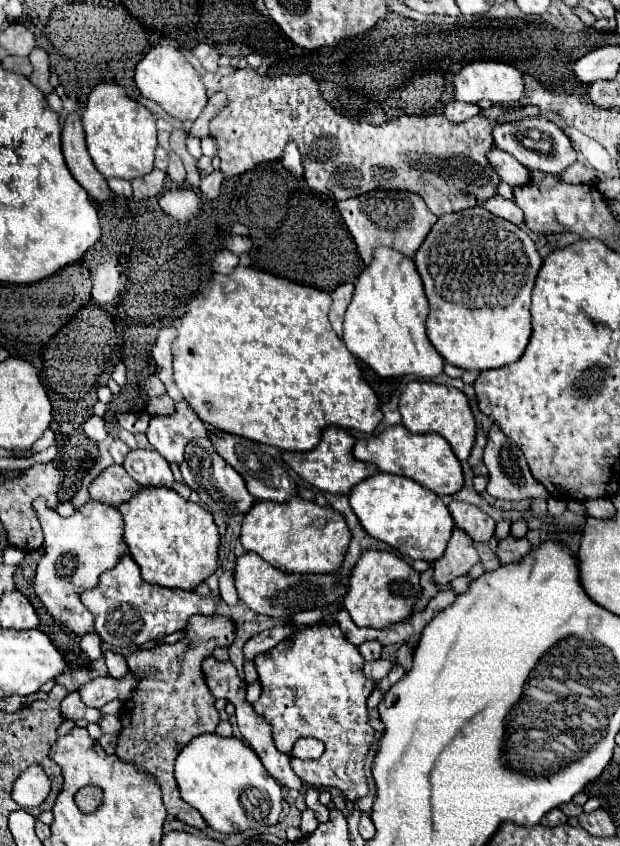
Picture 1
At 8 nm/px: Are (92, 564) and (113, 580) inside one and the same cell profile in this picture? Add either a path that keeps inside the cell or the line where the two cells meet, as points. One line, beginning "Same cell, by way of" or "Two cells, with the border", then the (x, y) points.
Two cells, with the border (95, 632), (95, 619), (90, 610), (81, 602), (81, 596), (83, 592), (97, 587), (100, 577), (104, 573), (111, 571), (125, 554), (129, 554)

